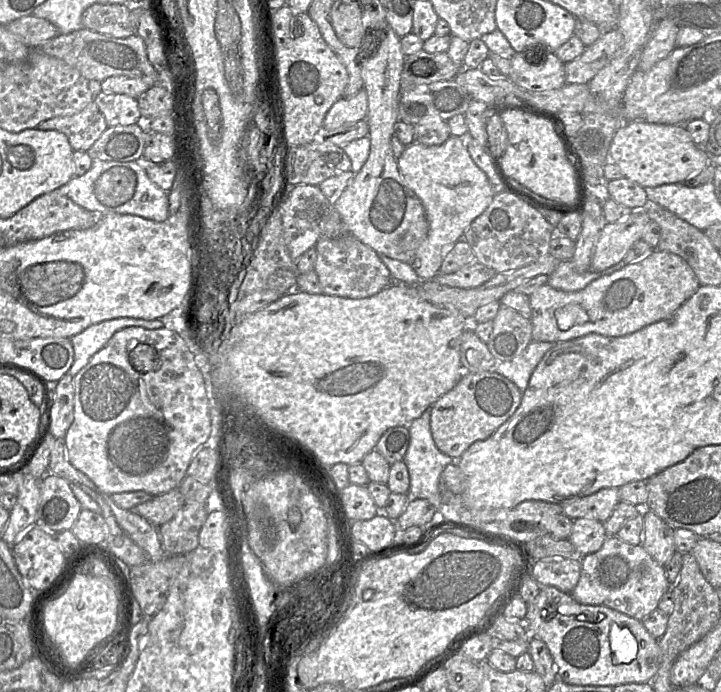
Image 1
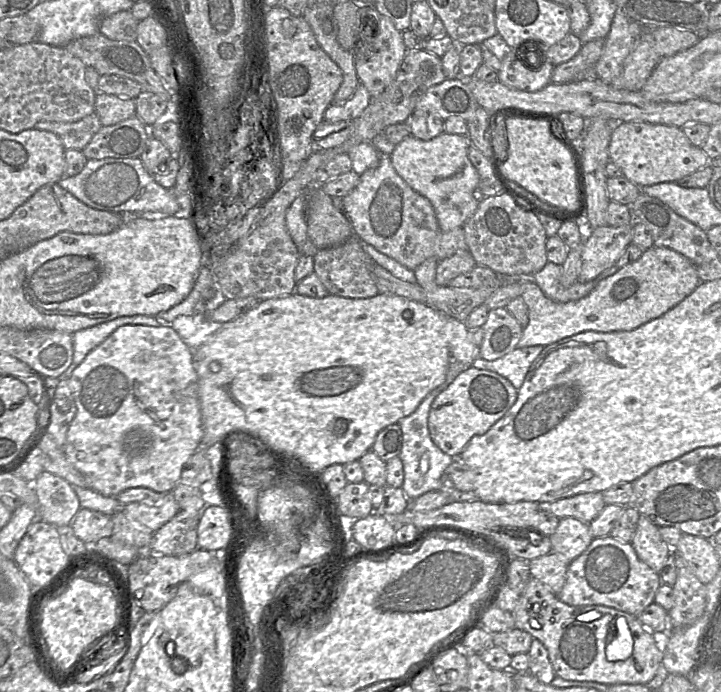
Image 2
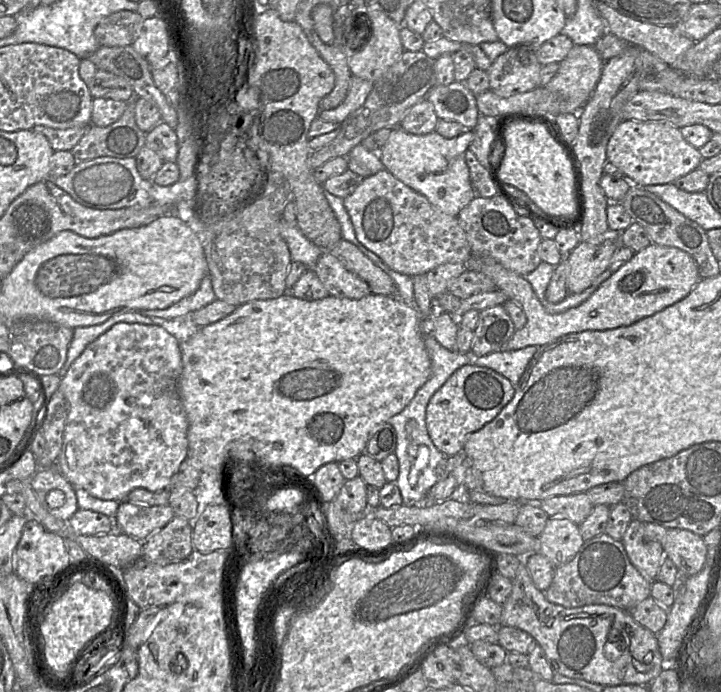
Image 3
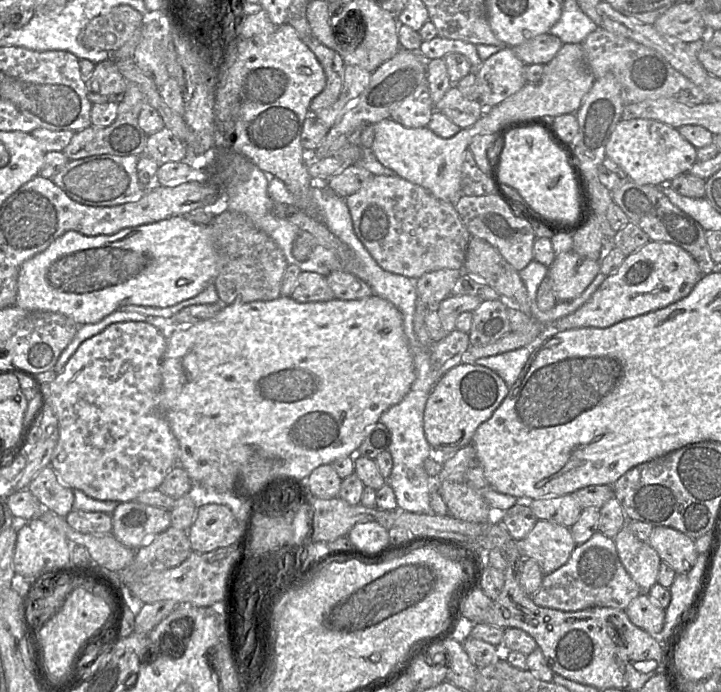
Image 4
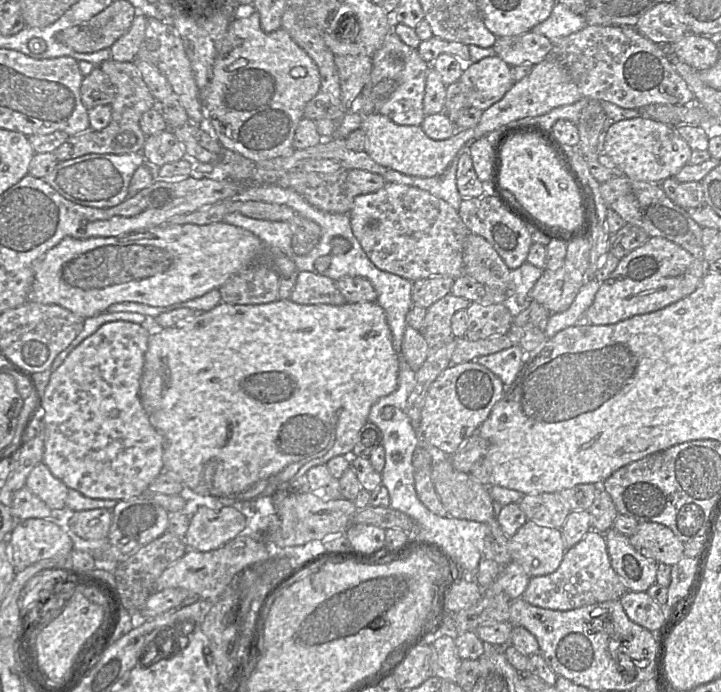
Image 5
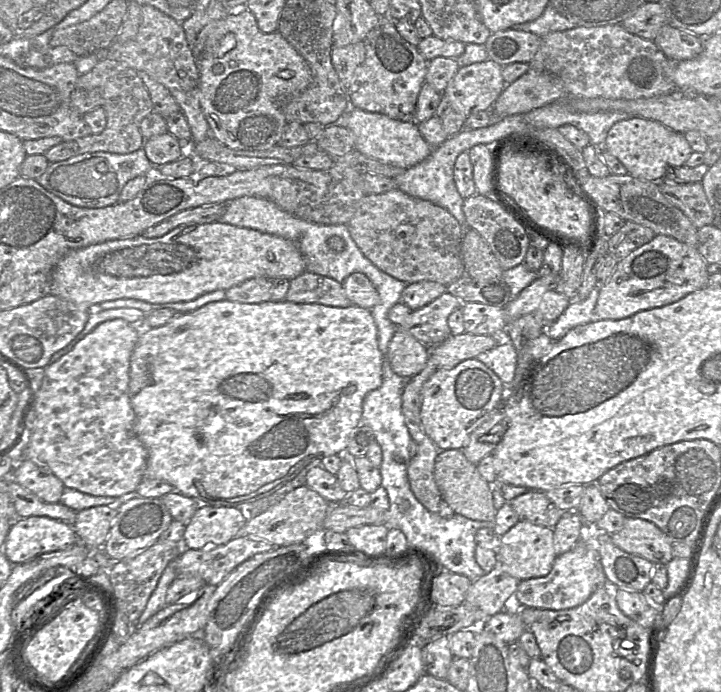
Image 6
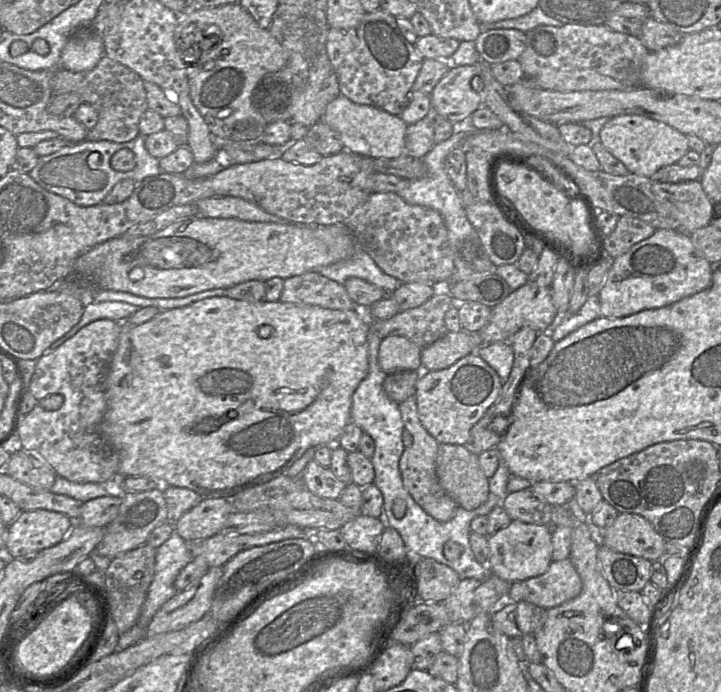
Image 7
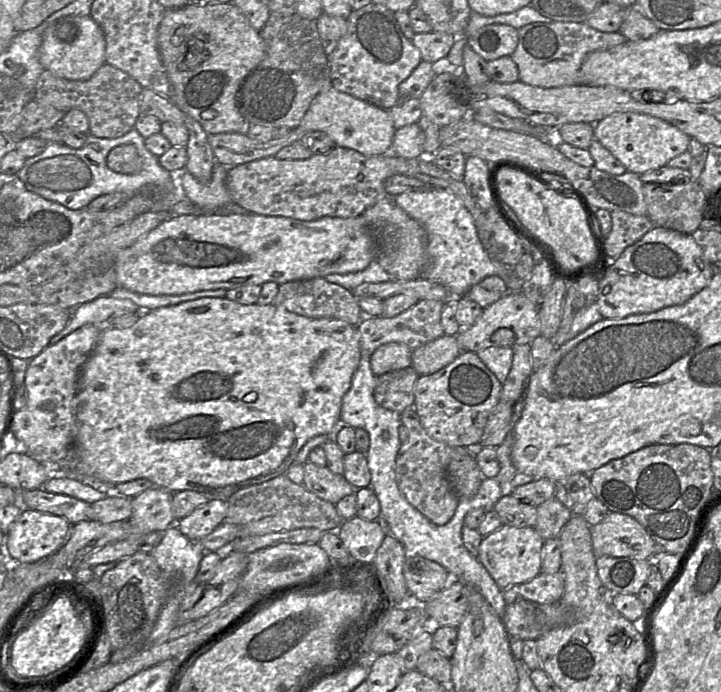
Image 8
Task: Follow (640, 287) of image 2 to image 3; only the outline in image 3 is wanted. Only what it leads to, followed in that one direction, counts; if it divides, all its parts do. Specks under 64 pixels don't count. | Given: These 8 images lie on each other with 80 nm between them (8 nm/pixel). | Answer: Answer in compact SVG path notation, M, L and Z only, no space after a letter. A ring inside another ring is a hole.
M651 243L636 252L631 260L606 279L579 306L552 314L546 311L531 284L523 276L506 269L493 258L471 255L466 264L468 270L488 276L497 289L521 306L527 317L525 326L515 331L502 347L502 351L517 350L527 346L543 346L570 333L631 325L684 299L701 279L698 265L690 254L676 247Z

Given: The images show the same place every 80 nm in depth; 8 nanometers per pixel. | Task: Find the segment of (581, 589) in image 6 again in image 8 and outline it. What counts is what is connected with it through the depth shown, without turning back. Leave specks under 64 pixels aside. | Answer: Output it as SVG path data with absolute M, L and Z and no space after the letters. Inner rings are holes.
M561 571L555 574L540 573L526 583L505 589L503 598L507 605L517 600L529 600L537 604L553 604L563 596L564 587L564 576Z

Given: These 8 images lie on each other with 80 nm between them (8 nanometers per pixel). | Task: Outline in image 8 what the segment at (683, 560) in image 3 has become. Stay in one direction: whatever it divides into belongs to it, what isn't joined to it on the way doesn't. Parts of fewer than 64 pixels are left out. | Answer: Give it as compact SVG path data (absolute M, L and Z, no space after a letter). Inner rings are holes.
M609 512L599 524L591 526L593 552L596 558L633 557L649 560L656 542L633 517Z

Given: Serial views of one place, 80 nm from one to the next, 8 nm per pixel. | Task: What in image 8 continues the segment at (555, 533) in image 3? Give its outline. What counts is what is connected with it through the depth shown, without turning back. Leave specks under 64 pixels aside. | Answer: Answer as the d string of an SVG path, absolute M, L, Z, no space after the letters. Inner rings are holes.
M503 525L483 537L477 559L486 568L501 590L526 583L541 573L541 550L545 541L534 527Z

